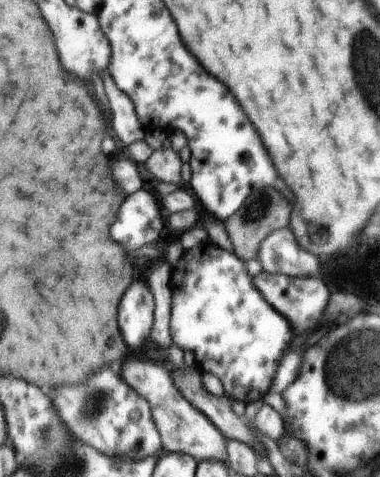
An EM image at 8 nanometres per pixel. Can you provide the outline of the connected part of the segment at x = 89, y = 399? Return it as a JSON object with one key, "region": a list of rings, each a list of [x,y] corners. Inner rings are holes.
{"region":[[[113,367],[101,369],[89,383],[59,387],[55,407],[61,421],[75,435],[75,439],[96,447],[109,457],[129,457],[143,461],[146,457],[153,457],[164,451],[160,429],[149,401],[125,383],[125,379]]]}

